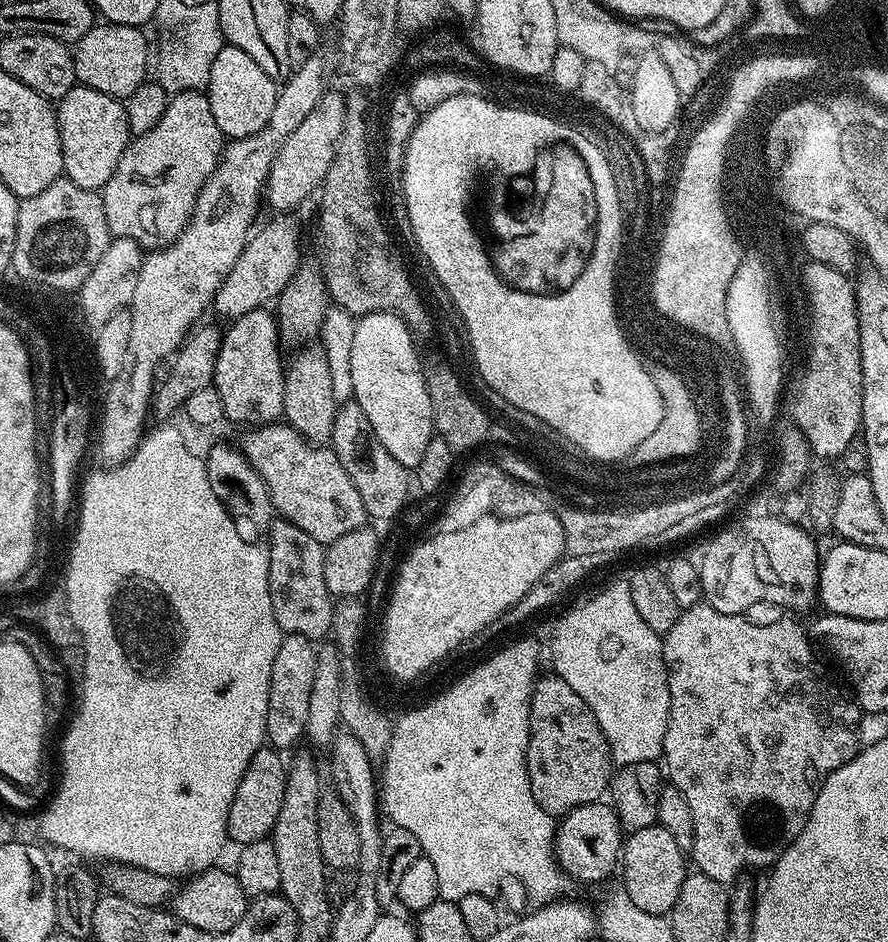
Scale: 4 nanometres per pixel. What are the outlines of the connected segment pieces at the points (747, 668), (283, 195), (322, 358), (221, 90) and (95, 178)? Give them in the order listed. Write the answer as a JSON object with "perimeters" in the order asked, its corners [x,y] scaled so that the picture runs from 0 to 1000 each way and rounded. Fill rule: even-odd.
{"perimeters":[[[[795,639],[780,642],[779,645],[769,646],[764,656],[764,660],[759,660],[759,665],[755,665],[752,671],[747,672],[745,687],[748,690],[748,712],[752,714],[752,736],[755,737],[755,745],[752,746],[752,765],[750,766],[750,779],[748,780],[748,797],[745,799],[745,811],[750,816],[750,824],[755,827],[756,835],[762,837],[768,843],[768,847],[773,847],[773,851],[777,855],[777,864],[782,868],[782,890],[779,891],[779,898],[777,901],[777,913],[779,913],[783,920],[791,927],[800,932],[804,932],[804,936],[820,941],[833,930],[833,926],[838,926],[841,921],[860,921],[859,924],[868,923],[869,918],[878,912],[878,908],[893,896],[899,890],[899,885],[903,885],[903,881],[910,872],[910,861],[917,856],[917,851],[921,847],[921,843],[926,839],[926,834],[930,830],[930,826],[936,820],[943,820],[947,813],[959,806],[966,797],[966,789],[964,790],[964,776],[968,773],[968,763],[971,757],[963,744],[963,742],[950,740],[950,735],[940,726],[939,723],[932,719],[932,713],[926,706],[919,702],[919,696],[914,693],[916,680],[912,678],[911,672],[905,671],[892,658],[869,658],[866,662],[850,662],[847,658],[841,658],[841,653],[834,652],[832,654],[823,654],[822,652],[813,652],[809,648],[804,648]]],[[[366,97],[365,103],[340,125],[340,134],[320,148],[300,192],[300,217],[307,221],[307,226],[320,227],[333,221],[351,203],[364,196],[372,180],[372,172],[378,167],[378,153],[386,140],[387,126],[392,121],[389,103],[382,98]]],[[[342,367],[333,375],[329,387],[323,387],[320,397],[319,445],[343,467],[365,473],[374,466],[376,444],[381,427],[376,423],[376,406],[372,406],[372,389],[367,376],[359,367]]],[[[253,49],[236,73],[232,101],[241,130],[245,130],[245,138],[250,138],[253,145],[267,149],[285,144],[295,138],[295,134],[300,134],[311,111],[313,89],[302,82],[295,70],[291,70],[291,66],[286,66],[286,62],[282,62],[282,57]]],[[[87,91],[65,107],[62,121],[70,151],[71,186],[93,200],[116,201],[146,152],[140,110],[105,93]]]]}

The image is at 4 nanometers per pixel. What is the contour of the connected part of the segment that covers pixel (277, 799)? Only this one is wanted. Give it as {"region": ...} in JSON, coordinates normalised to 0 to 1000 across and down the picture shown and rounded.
{"region":[[[305,792],[291,795],[277,813],[277,822],[273,822],[273,830],[268,830],[257,865],[257,892],[266,898],[296,892],[306,882],[313,860],[318,860],[318,843],[324,833],[322,807],[315,803],[319,801]]]}

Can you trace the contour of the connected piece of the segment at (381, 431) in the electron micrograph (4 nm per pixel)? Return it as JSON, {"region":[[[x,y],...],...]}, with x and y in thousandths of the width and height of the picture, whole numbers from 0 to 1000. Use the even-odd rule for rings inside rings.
{"region":[[[422,331],[404,337],[399,350],[399,368],[394,372],[394,401],[396,402],[396,418],[399,427],[408,431],[412,444],[419,453],[419,460],[448,486],[452,495],[467,499],[471,490],[475,490],[475,482],[482,470],[489,466],[486,448],[486,428],[481,416],[481,408],[474,391],[474,375],[464,359],[464,352],[457,342],[443,331]]]}

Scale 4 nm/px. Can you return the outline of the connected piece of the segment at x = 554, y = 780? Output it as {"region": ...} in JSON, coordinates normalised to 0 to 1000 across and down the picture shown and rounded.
{"region":[[[609,717],[599,728],[595,763],[595,825],[606,856],[623,868],[634,868],[651,856],[672,852],[686,840],[690,823],[689,797],[664,749],[632,718]]]}

